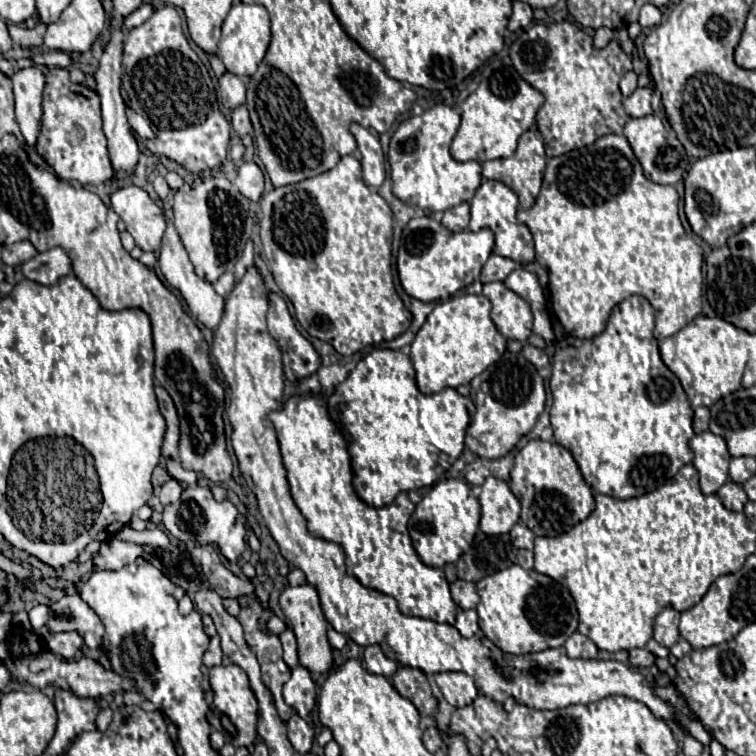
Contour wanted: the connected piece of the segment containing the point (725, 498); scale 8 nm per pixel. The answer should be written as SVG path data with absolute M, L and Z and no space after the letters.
M728 480L720 490L718 490L718 496L722 500L722 504L728 508L728 510L734 510L734 512L742 512L744 510L744 504L748 502L748 496L744 492L744 488L732 480Z

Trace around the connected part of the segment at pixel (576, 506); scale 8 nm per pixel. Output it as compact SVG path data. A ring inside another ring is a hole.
M538 438L528 440L528 444L516 454L514 468L510 472L510 490L522 504L520 520L536 536L556 538L584 522L596 506L592 488L582 478L572 454L556 442L544 442Z

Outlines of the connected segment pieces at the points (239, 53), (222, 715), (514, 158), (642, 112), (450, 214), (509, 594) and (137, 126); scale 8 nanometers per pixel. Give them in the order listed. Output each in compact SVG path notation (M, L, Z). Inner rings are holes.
M234 4L222 24L222 38L218 44L218 54L224 66L236 76L252 76L262 62L270 44L270 16L264 6Z
M220 664L210 668L210 686L214 692L214 710L208 716L208 722L212 728L216 728L220 734L224 734L226 742L234 748L238 746L252 746L256 740L256 714L258 714L258 702L254 698L254 692L250 690L246 672L236 664Z
M536 128L526 130L520 140L518 140L518 148L510 158L498 158L498 160L488 160L482 164L482 176L484 178L492 178L492 180L500 180L504 182L508 188L512 188L518 198L520 198L520 206L526 210L534 204L540 186L542 186L542 176L546 170L546 154L544 154L544 140L542 134Z
M636 88L634 94L630 98L624 100L624 110L628 116L632 118L642 118L652 114L652 106L650 106L650 98L652 98L652 88Z
M462 202L462 204L446 210L444 218L442 218L442 226L452 232L468 230L468 222L470 222L470 204L468 202Z
M514 564L506 570L494 572L478 582L478 596L480 596L480 604L476 612L484 636L496 642L496 646L500 646L500 650L508 654L528 654L546 648L558 648L566 642L568 636L572 636L578 630L578 612L570 592L552 578L548 578L546 574L540 574L536 570L524 570L522 566Z
M126 106L126 118L128 118L128 122L130 122L130 126L138 132L138 136L140 138L154 139L155 133L151 128L150 122L148 122L147 118L142 118L140 114L136 114L130 106Z

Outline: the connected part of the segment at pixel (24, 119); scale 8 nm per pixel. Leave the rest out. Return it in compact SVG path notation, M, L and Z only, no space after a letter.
M24 68L12 76L16 120L32 152L36 150L36 138L40 138L40 98L44 94L44 82L44 74L38 68Z

